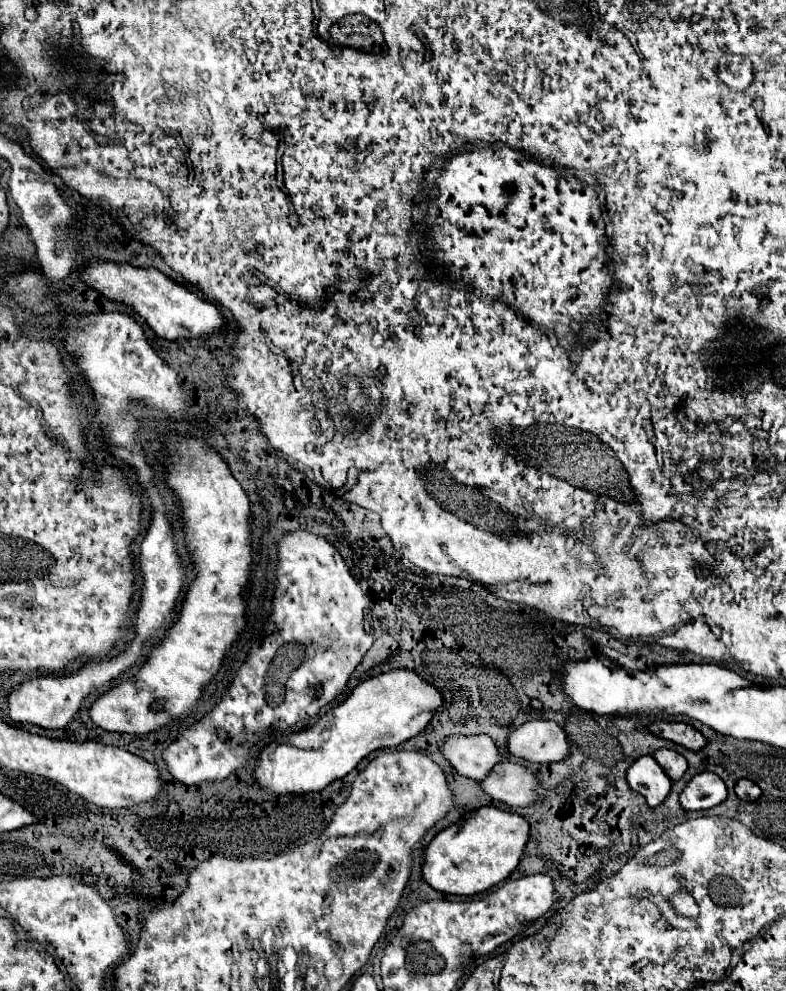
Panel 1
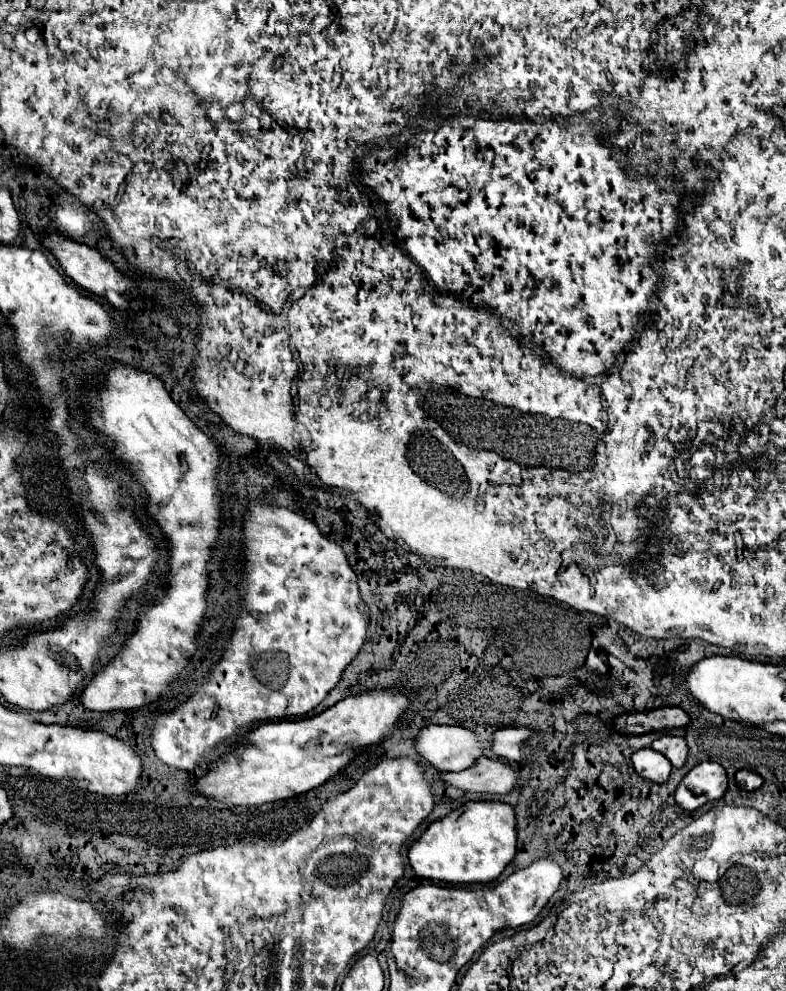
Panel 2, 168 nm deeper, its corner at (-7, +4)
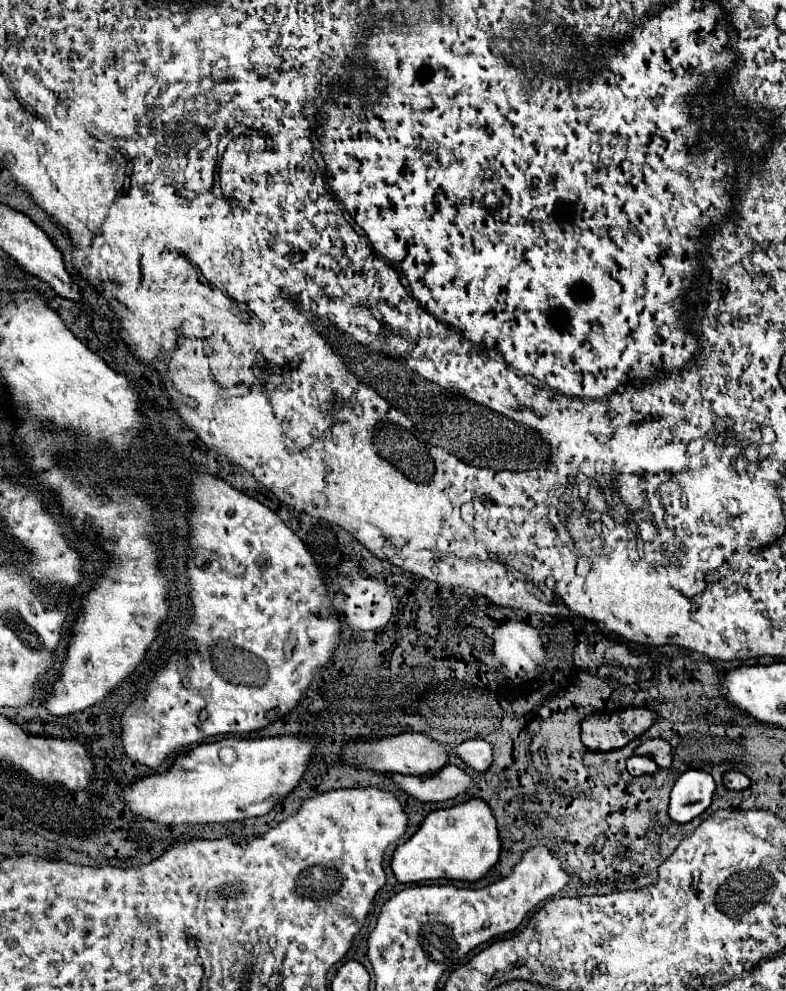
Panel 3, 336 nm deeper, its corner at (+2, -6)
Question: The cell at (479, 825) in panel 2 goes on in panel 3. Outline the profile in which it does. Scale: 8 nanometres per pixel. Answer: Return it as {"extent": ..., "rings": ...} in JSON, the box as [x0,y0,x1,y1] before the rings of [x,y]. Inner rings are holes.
{"extent":[392,798,500,882],"rings":[[[470,798],[452,808],[432,810],[412,838],[400,844],[392,856],[392,872],[398,882],[422,880],[480,880],[498,862],[500,838],[490,806],[480,798]]]}

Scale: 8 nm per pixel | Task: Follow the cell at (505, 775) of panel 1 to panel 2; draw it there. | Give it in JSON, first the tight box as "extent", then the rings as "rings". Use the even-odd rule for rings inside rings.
{"extent":[441,756,517,794],"rings":[[[481,756],[471,768],[463,772],[445,772],[441,780],[447,784],[469,790],[469,792],[491,792],[491,794],[509,794],[517,782],[517,770],[503,764],[501,760],[491,760]]]}

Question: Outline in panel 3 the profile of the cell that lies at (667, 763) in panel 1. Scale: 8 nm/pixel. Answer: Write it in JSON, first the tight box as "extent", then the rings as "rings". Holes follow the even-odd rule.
{"extent":[634,738,672,768],"rings":[[[648,738],[648,740],[644,740],[634,750],[634,754],[652,758],[660,768],[670,768],[670,764],[672,764],[672,746],[666,740],[662,740],[662,738]]]}

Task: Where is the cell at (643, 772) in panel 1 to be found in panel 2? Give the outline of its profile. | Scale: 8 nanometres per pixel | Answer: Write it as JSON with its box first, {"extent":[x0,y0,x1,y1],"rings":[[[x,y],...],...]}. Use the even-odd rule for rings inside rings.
{"extent":[633,748,673,784],"rings":[[[651,748],[637,750],[633,754],[633,766],[641,778],[655,782],[655,784],[665,784],[671,776],[671,770],[673,770],[671,762],[663,754],[653,752]]]}

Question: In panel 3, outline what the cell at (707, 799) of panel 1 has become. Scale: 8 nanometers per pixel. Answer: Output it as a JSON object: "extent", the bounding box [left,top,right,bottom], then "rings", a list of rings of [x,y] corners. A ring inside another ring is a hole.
{"extent":[670,770,714,822],"rings":[[[686,770],[674,784],[670,794],[670,818],[676,822],[690,822],[712,804],[714,780],[704,770]]]}

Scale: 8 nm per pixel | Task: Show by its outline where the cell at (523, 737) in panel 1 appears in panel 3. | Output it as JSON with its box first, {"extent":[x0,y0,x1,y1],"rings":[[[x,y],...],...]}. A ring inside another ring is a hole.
{"extent":[454,740,492,772],"rings":[[[466,740],[454,748],[456,756],[462,758],[472,770],[486,772],[492,764],[492,746],[486,740]]]}

